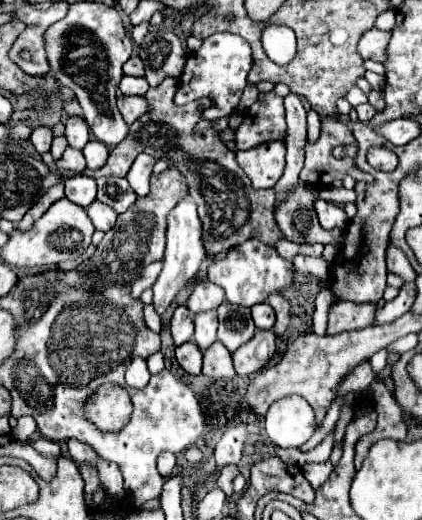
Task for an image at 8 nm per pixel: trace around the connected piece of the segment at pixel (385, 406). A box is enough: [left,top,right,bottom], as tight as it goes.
[354,382,406,468]

